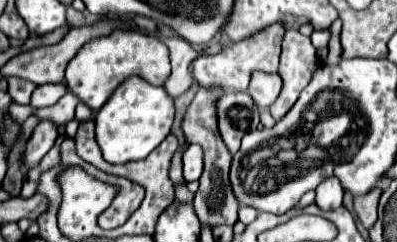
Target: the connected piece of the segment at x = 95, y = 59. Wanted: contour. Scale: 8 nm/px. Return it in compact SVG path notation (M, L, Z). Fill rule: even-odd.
M115 28L109 36L101 36L85 44L81 52L67 64L65 82L67 88L79 96L91 110L99 110L115 88L129 76L141 76L153 86L163 86L171 74L169 52L157 34L143 30L121 30Z

